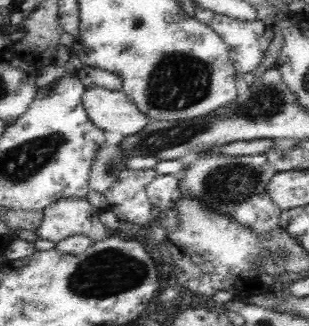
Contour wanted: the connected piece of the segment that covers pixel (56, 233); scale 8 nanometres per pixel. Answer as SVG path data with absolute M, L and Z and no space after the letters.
M60 197L43 208L43 220L36 233L54 243L67 236L86 233L100 241L108 237L108 229L100 222L103 208L92 206L86 197Z

